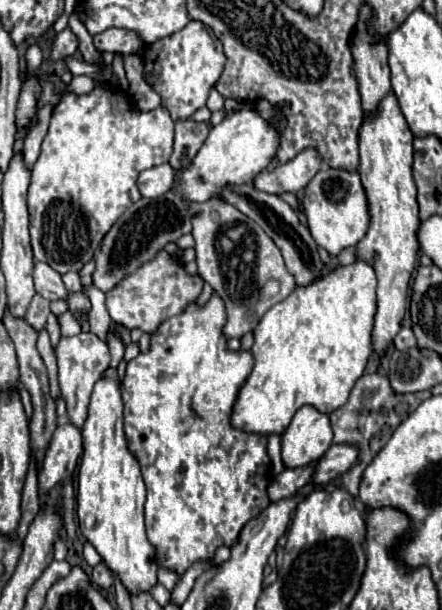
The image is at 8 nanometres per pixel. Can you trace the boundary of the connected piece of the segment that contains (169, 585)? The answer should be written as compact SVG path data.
M162 567L160 571L158 571L158 581L172 593L174 591L174 587L176 587L176 583L180 581L180 575L176 573L176 571L170 571L170 569L166 569L166 567Z

